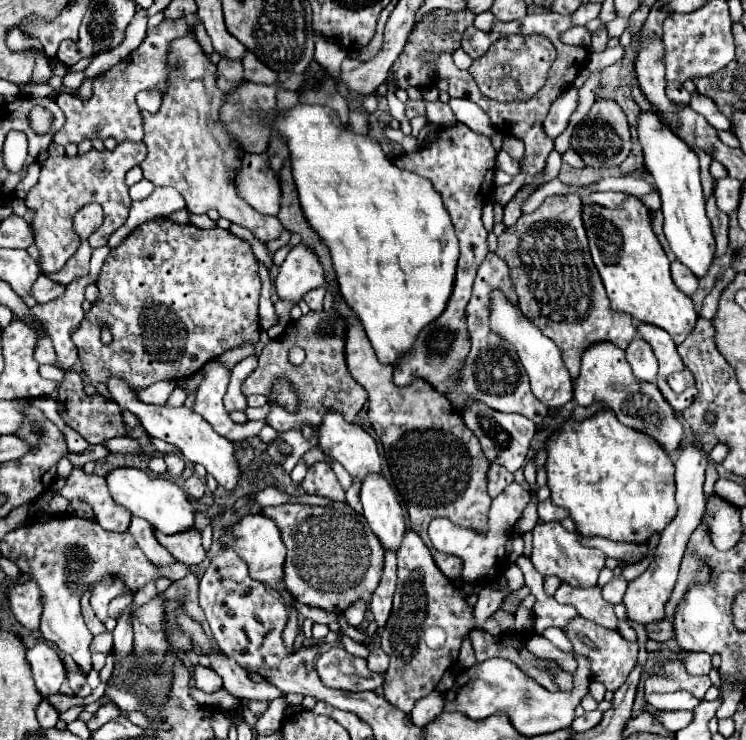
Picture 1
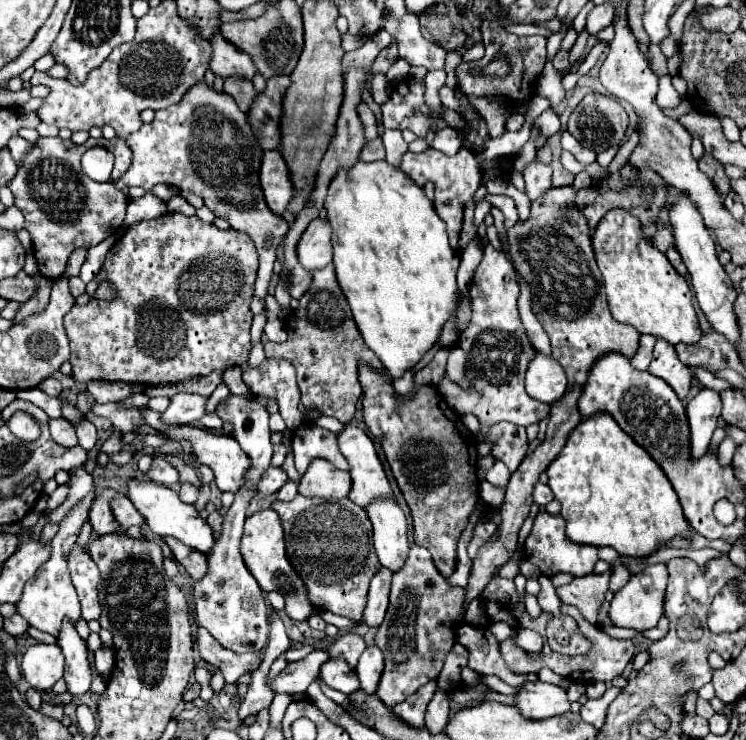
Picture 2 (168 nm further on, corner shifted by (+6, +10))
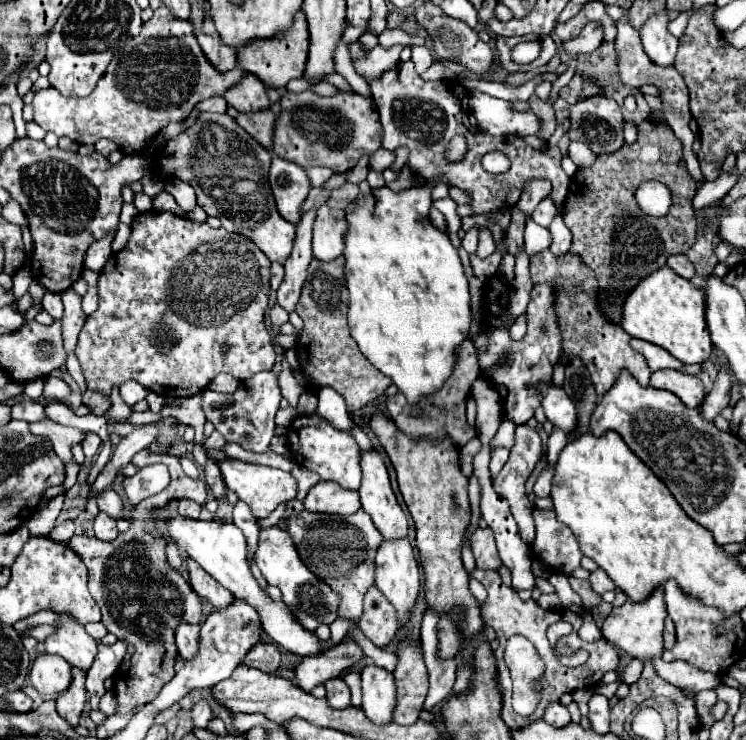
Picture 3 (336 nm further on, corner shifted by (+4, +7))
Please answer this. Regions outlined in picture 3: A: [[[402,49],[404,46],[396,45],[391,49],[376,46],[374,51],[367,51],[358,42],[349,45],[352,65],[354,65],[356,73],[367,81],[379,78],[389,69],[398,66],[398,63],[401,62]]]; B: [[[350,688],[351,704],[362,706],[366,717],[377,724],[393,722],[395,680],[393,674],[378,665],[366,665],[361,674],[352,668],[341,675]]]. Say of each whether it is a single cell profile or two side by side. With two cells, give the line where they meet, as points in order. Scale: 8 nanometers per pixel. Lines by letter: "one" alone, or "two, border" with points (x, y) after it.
A: one
B: two, border (361, 674), (360, 690), (361, 705)

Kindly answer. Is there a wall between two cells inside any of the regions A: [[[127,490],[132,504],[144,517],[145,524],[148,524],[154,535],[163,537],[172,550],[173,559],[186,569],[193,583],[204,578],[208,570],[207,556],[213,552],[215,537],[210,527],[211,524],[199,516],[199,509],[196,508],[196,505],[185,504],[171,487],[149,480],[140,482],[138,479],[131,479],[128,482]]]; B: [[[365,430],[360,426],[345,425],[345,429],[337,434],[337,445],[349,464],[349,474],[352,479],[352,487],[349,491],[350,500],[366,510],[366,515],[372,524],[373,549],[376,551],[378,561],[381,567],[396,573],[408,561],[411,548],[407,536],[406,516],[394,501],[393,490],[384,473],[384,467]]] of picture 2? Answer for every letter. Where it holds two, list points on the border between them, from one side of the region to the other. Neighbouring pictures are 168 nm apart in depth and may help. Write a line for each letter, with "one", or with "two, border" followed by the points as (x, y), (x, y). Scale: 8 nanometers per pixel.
A: two, border (163, 537), (176, 537), (185, 545), (206, 556)
B: two, border (393, 500), (391, 498), (377, 498), (365, 509)

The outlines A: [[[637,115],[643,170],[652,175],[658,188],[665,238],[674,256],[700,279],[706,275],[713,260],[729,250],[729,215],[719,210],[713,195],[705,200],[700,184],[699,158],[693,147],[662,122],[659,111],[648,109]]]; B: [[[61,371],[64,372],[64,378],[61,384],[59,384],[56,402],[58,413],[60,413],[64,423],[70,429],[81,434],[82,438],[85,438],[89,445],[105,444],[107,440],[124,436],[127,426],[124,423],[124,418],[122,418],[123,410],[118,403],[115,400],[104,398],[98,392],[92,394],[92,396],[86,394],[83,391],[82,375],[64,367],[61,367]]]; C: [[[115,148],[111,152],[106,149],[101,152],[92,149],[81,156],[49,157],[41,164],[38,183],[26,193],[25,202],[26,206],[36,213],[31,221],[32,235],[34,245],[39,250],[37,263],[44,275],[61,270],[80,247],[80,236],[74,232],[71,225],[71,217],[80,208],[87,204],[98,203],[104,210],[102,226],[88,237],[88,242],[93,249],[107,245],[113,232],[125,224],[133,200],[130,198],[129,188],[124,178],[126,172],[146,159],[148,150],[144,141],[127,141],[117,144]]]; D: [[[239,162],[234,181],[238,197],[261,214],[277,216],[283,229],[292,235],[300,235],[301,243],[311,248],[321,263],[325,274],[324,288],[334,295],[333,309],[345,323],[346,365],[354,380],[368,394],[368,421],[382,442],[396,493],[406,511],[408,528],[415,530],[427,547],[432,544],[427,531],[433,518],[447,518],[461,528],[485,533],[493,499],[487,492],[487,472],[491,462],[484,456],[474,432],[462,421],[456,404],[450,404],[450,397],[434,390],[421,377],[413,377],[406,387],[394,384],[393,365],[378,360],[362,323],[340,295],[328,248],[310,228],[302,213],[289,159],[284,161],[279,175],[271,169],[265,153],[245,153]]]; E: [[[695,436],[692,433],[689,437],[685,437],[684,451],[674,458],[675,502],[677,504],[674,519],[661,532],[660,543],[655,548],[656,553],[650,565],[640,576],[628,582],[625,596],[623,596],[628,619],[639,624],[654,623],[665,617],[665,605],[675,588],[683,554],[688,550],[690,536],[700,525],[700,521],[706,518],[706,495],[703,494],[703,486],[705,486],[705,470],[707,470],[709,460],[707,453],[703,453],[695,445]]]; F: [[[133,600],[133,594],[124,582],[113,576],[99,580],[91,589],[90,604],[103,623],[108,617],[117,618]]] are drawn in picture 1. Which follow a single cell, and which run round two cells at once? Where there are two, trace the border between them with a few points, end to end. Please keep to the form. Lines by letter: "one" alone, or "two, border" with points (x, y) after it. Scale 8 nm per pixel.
A: two, border (705, 200), (706, 215), (715, 244), (713, 254), (716, 257)
B: one
C: one
D: two, border (279, 175), (280, 205), (277, 215)
E: one
F: two, border (129, 592), (120, 593), (108, 603), (109, 616)

